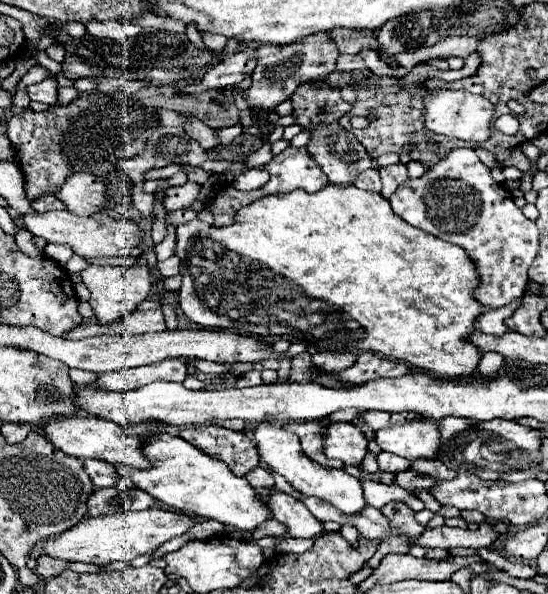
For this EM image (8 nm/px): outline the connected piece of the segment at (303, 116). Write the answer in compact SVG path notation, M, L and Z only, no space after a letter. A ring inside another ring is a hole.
M302 85L292 95L292 107L294 107L294 119L304 129L310 131L310 143L308 153L318 163L318 167L326 173L328 181L334 185L352 185L360 171L372 167L372 159L368 153L364 153L364 147L350 131L344 131L338 123L338 119L346 113L338 105L346 103L340 97L338 89L316 89L316 85ZM318 103L326 103L322 109L318 109Z

